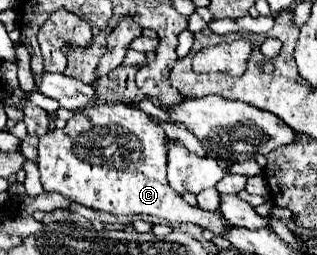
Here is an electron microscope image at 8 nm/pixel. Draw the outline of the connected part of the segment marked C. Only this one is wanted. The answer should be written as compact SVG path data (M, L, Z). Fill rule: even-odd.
M99 102L75 112L63 130L49 130L39 138L39 174L47 192L59 192L87 208L115 216L157 216L165 222L191 222L215 234L225 234L231 224L221 212L189 206L167 184L167 136L135 104Z

